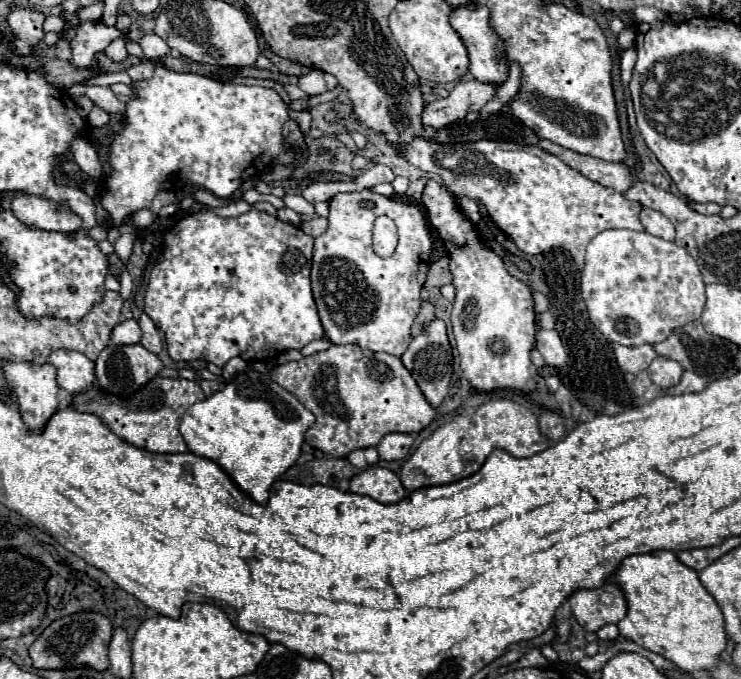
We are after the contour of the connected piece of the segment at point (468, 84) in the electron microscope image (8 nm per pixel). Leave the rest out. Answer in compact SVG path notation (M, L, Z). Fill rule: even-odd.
M477 79L459 81L449 93L449 97L427 103L423 111L423 125L441 129L449 123L463 121L467 113L479 111L487 101L491 101L495 97L495 91L495 83L481 83Z

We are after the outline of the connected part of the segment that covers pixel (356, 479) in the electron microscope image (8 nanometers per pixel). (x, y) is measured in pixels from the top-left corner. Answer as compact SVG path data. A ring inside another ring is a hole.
M369 465L361 473L353 475L349 481L349 489L351 493L373 497L375 501L385 505L407 497L407 491L401 485L399 477L393 471L385 467L375 467L375 465Z

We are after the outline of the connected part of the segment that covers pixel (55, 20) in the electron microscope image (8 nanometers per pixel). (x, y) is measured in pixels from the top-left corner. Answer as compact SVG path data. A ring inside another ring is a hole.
M49 15L45 21L45 31L53 31L59 35L59 39L65 39L65 29L63 29L63 19L57 15Z

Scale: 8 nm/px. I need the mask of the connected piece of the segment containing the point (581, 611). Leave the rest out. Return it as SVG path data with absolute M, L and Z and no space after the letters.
M605 583L599 589L577 589L571 597L571 611L579 625L583 625L587 631L597 631L607 623L619 623L627 613L627 601L623 597L623 591L615 583Z

